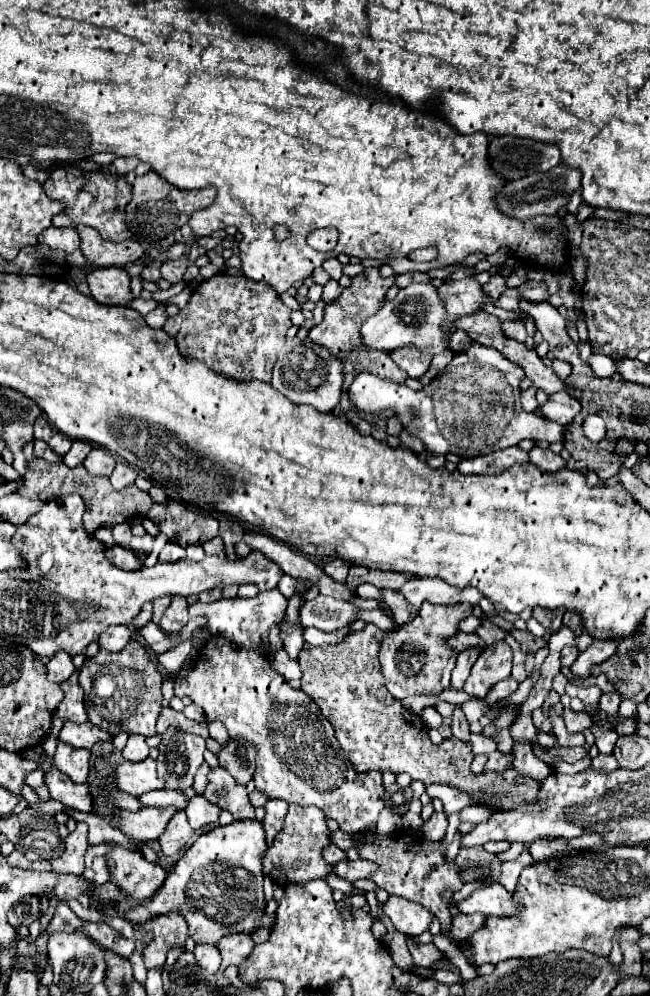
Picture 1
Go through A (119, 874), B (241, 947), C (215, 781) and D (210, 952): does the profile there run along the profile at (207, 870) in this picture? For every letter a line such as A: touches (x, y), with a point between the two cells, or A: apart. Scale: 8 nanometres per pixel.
A: touches (159, 887)
B: touches (233, 933)
C: touches (245, 820)
D: touches (206, 943)

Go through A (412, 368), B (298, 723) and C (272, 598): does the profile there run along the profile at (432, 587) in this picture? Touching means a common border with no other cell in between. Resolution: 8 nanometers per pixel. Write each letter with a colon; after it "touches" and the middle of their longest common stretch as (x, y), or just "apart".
A: apart
B: apart
C: apart

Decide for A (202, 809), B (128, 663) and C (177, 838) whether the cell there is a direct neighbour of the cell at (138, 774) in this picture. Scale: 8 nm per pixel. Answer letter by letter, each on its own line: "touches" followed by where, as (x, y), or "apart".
A: apart
B: apart
C: apart

